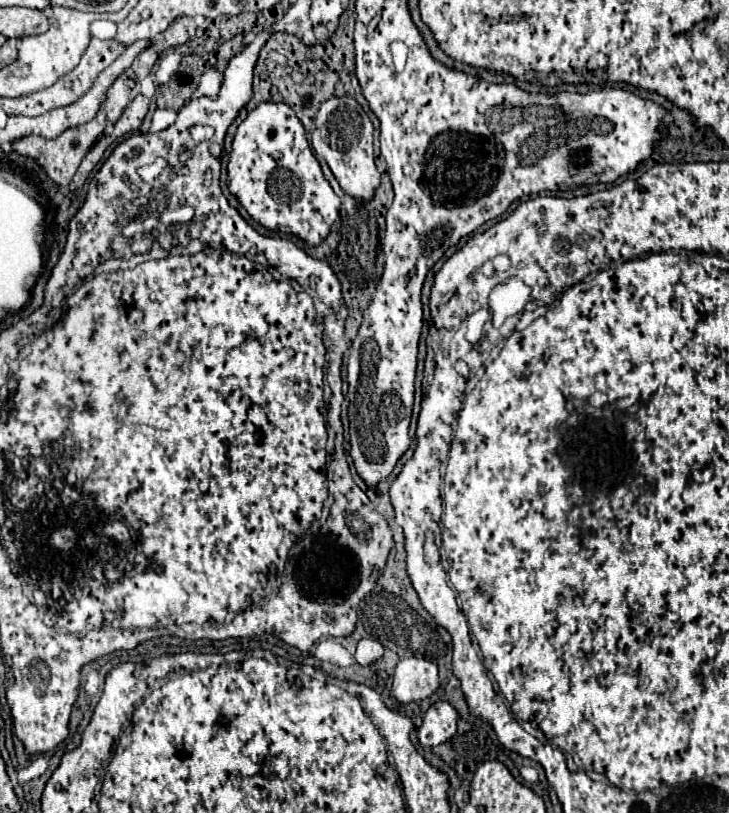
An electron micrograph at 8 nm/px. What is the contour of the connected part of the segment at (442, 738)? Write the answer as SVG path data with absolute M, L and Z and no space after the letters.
M437 701L429 707L417 729L419 743L423 747L435 747L451 739L457 731L457 711L447 701Z

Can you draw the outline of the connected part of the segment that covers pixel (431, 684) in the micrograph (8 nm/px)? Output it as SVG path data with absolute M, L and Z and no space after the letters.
M401 659L393 673L391 693L401 703L423 701L431 697L439 687L437 665L427 659Z

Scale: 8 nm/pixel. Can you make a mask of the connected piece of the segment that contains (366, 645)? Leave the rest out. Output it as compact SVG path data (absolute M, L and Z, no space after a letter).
M361 639L357 643L357 653L355 653L355 659L359 665L371 665L375 661L379 661L383 657L383 647L379 641L375 639Z

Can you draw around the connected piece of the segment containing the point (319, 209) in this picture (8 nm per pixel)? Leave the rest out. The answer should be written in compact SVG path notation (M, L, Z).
M261 103L237 127L227 173L229 191L267 229L293 233L309 245L319 245L339 217L341 201L323 177L301 121L285 103Z

